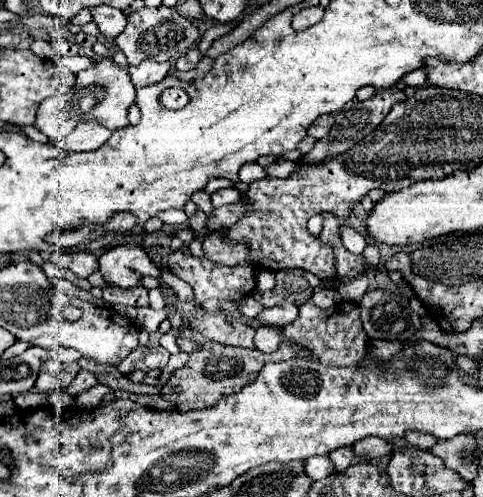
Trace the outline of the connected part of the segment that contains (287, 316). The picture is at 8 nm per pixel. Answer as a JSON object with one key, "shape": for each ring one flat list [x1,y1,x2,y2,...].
{"shape":[[282,301,280,305,272,307,272,309,264,309,262,315,256,317,256,321,260,325,272,325,272,327,284,327,288,323,292,323,298,317,298,307,294,303]]}

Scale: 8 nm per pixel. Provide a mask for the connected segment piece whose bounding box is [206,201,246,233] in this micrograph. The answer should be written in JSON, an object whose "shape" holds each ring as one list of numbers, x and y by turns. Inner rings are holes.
{"shape":[[242,201,214,209,214,215,210,219,206,219,206,231,214,233,220,227,228,227,228,225,236,223,240,217,244,217,244,209,246,209,246,205]]}

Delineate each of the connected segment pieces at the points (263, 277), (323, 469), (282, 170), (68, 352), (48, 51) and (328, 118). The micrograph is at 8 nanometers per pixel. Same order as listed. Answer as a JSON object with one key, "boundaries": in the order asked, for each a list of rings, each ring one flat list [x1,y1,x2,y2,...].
{"boundaries":[[[258,269,258,273,256,273,256,289,264,293,264,291,272,289,272,285,274,285,274,271]],[[324,455,324,457,310,457,310,459,306,459,306,473,314,481,318,481,318,479,324,479,324,477,336,473,336,467,334,467,334,463,330,461,328,455]],[[278,159,278,161,274,161,274,163,270,163,270,165,266,167,266,173,268,173,270,177,280,177,280,179,284,179,284,177,288,177,294,169,296,169,294,163]],[[60,347,60,349,50,351,50,357,56,359,56,361,62,361,62,363,68,363,68,361,82,359,82,353,80,351,74,351,74,349,68,349,68,347]],[[44,39,32,41,32,43,30,43,30,49,32,49,36,55,44,57,44,59,56,59,56,49,52,47,50,41,44,41]],[[324,115,324,117,318,117,310,127,308,127,308,135,314,137,314,139,324,139,330,129,334,125,334,117,332,115]]]}

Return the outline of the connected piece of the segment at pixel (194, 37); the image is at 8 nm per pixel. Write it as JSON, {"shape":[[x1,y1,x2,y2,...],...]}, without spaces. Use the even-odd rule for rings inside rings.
{"shape":[[162,5,162,7,142,7,128,17,126,29,114,39,114,43,124,51,130,65,140,65,140,61,170,61,182,57,194,43,198,41,198,27,184,19,178,11]]}

